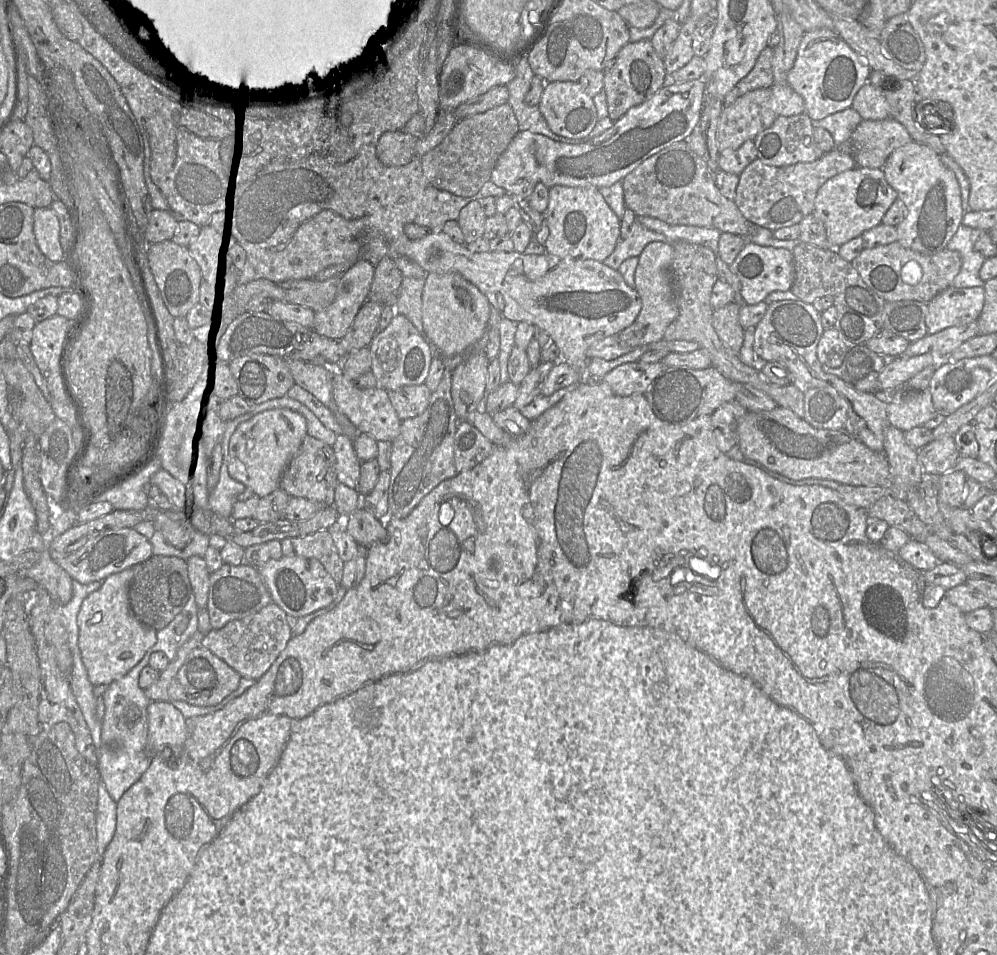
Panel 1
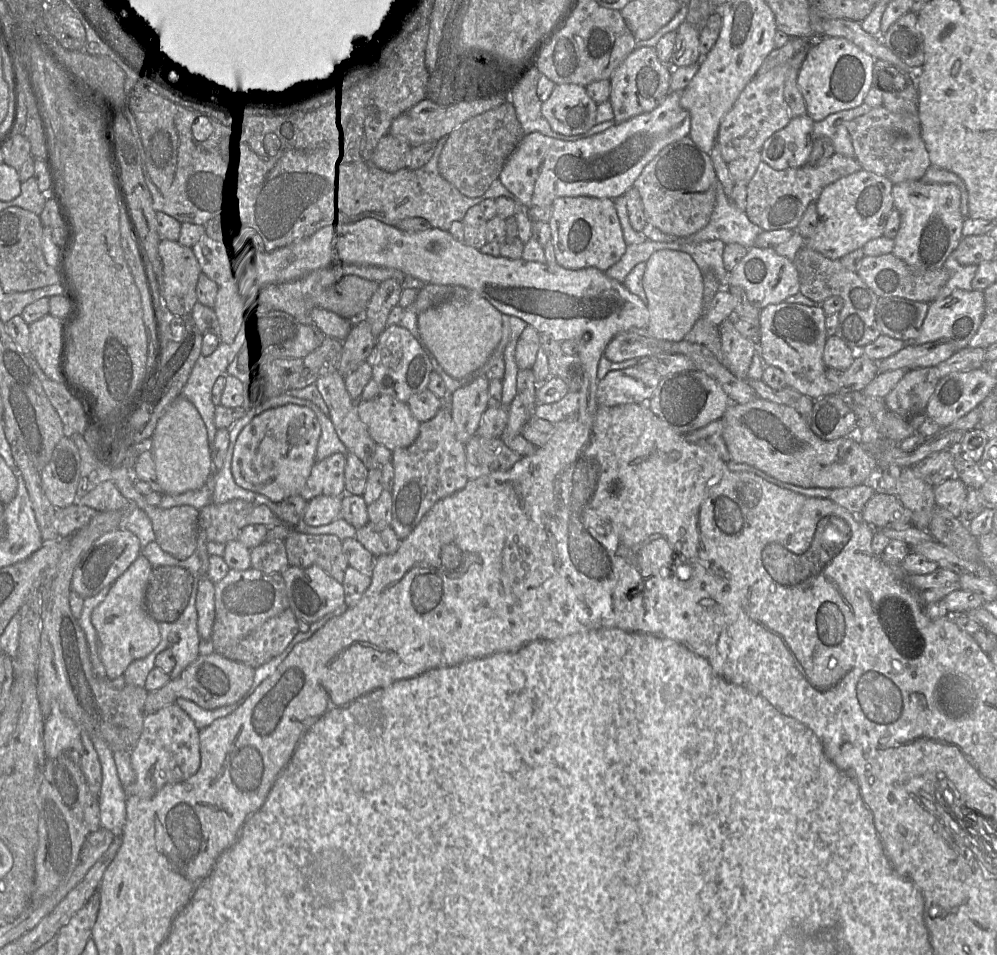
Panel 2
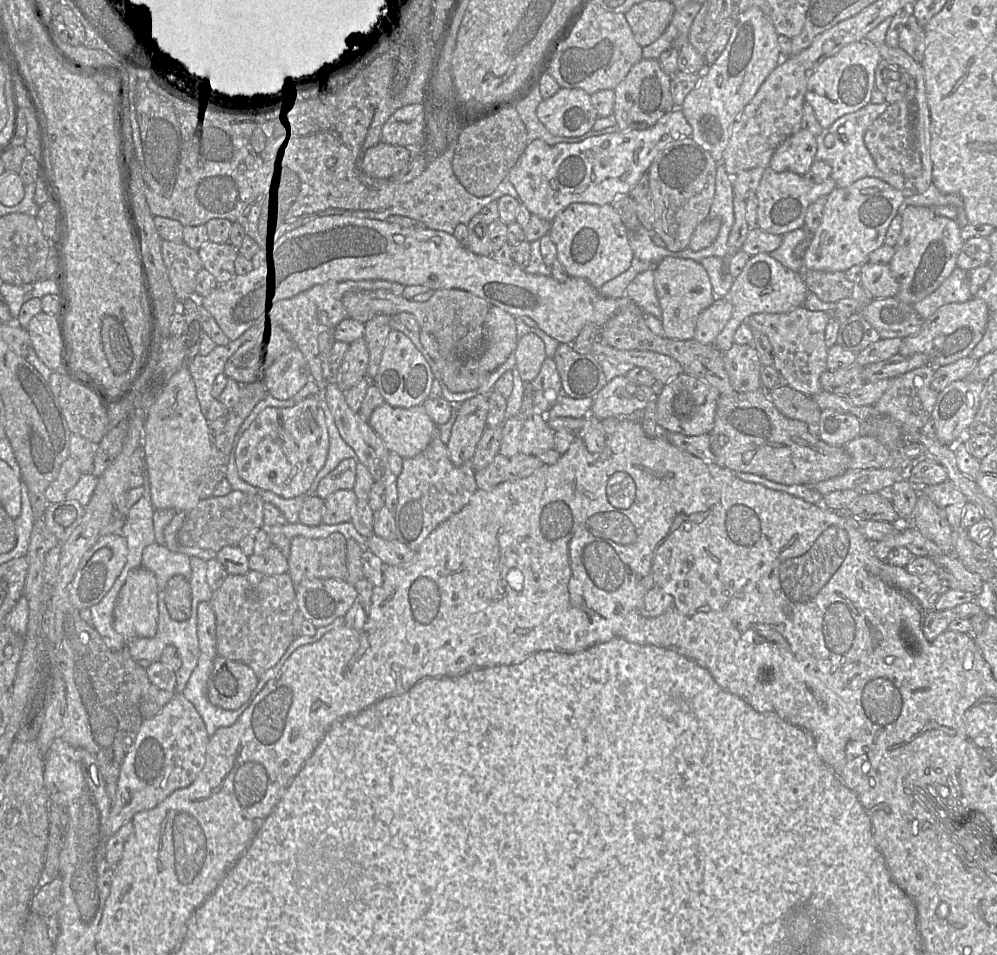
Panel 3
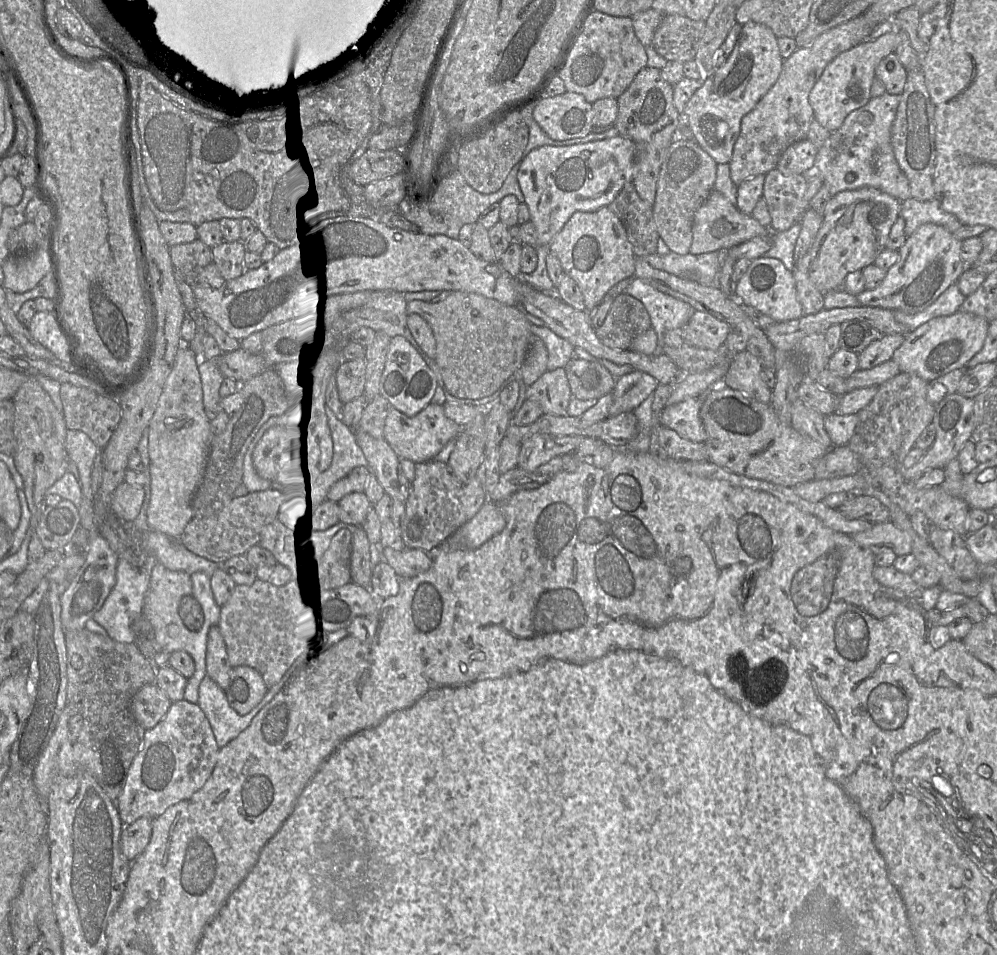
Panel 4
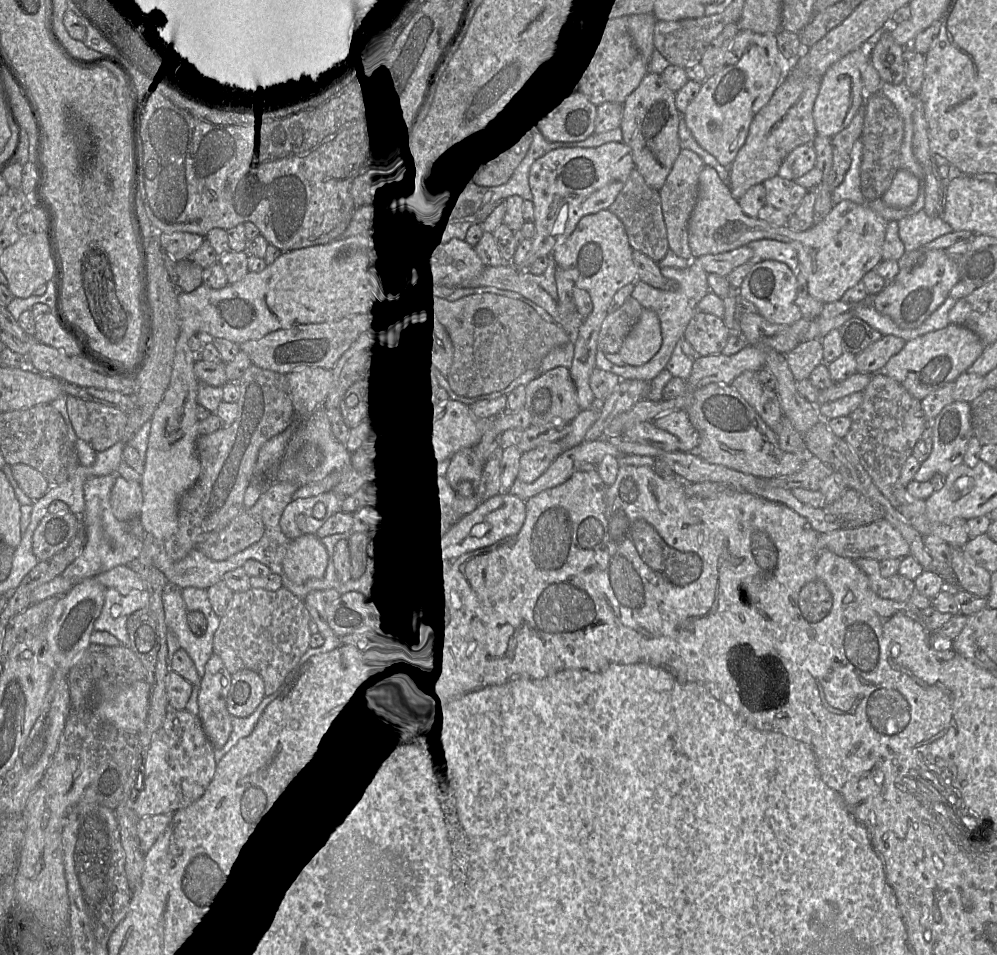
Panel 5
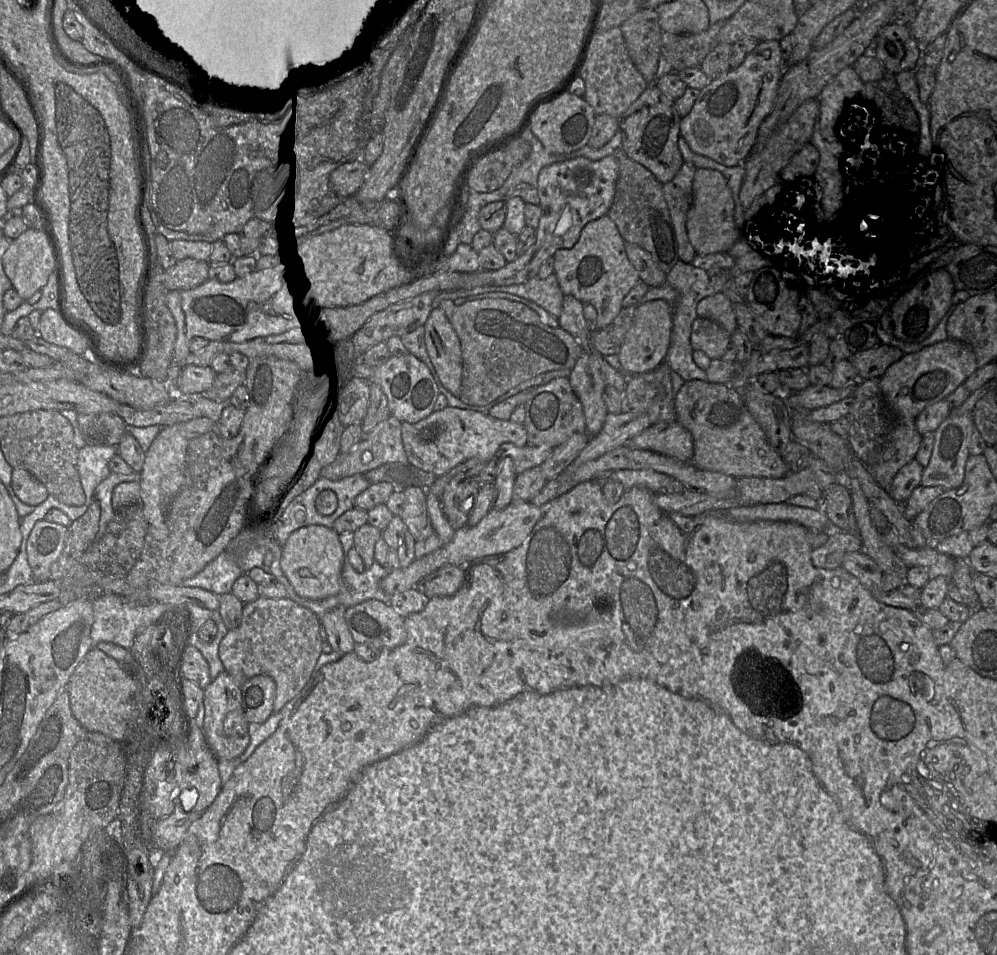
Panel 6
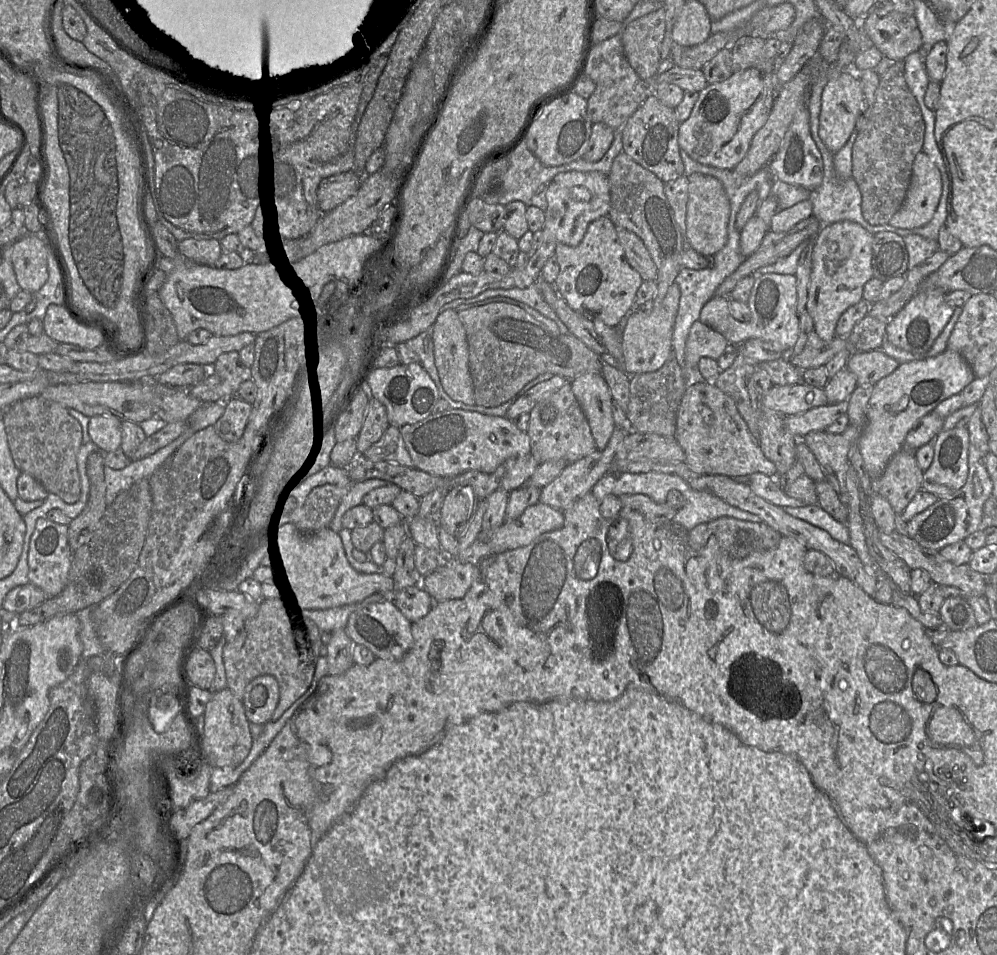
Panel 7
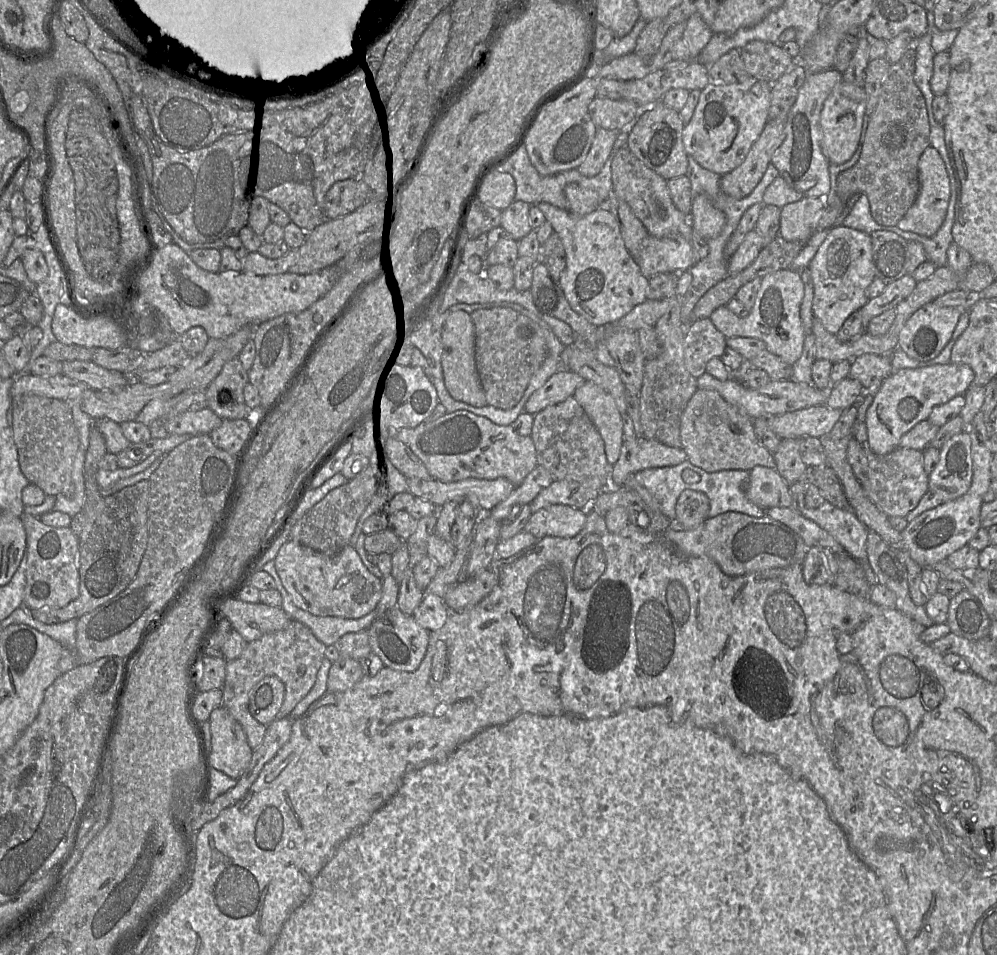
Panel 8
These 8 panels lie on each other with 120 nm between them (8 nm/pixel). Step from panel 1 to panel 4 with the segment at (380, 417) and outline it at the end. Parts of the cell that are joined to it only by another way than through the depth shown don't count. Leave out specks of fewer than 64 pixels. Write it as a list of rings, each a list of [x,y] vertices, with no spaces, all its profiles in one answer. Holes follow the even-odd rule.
[[[430,403],[413,417],[392,408],[385,420],[384,439],[399,458],[419,463],[431,461],[461,430],[461,426],[445,415],[443,405]]]

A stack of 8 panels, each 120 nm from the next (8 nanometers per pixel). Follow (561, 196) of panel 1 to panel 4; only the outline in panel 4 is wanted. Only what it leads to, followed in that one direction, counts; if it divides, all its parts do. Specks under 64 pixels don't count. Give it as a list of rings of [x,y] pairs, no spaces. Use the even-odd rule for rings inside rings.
[[[609,207],[595,212],[575,212],[548,245],[564,272],[578,285],[586,305],[585,311],[589,313],[603,301],[614,285],[635,275],[633,246],[622,222]]]

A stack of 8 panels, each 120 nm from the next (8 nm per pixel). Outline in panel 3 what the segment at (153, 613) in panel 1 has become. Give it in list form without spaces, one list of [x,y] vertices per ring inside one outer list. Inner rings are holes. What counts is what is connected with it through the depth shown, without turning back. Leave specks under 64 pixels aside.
[[[175,575],[168,580],[163,593],[171,618],[177,622],[187,621],[192,608],[190,581],[182,575]]]

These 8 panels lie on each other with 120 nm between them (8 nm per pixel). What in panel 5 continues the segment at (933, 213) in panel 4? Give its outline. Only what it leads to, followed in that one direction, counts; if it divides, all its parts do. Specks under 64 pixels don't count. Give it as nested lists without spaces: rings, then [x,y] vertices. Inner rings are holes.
[[[925,209],[898,221],[899,236],[906,252],[919,249],[938,237],[949,234],[953,228],[940,216],[929,216]]]

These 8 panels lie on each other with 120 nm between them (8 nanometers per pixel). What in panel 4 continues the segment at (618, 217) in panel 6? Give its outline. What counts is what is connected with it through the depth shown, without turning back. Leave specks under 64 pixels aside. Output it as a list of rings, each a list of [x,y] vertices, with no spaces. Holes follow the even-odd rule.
[[[633,181],[626,182],[607,207],[625,227],[636,257],[657,253],[660,236],[653,218],[653,205],[641,199]]]

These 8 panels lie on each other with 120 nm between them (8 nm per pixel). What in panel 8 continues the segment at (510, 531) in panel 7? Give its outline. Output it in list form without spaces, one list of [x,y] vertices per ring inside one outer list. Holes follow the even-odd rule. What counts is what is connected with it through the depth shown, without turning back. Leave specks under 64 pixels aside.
[[[554,504],[531,514],[523,531],[538,539],[546,536],[571,538],[585,526],[586,510]]]

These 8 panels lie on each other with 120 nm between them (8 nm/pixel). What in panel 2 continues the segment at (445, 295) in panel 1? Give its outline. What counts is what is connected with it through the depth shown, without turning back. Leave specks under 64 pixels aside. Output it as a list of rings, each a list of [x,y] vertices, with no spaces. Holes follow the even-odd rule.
[[[458,286],[453,287],[449,299],[418,315],[418,327],[441,368],[453,378],[464,379],[483,367],[493,353],[497,357],[504,355],[511,334],[509,317],[477,292]]]

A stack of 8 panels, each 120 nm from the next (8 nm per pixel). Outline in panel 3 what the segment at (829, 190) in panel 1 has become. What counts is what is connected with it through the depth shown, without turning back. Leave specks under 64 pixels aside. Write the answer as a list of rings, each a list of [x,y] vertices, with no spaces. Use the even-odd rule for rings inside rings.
[[[863,177],[847,187],[836,187],[826,196],[818,228],[809,233],[803,265],[809,270],[845,272],[868,261],[872,251],[884,244],[892,219],[904,207],[904,194],[878,177]]]

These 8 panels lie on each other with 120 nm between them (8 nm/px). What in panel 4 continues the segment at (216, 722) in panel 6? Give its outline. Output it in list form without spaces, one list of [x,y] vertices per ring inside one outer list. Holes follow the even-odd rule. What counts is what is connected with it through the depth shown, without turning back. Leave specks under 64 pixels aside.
[[[212,626],[209,629],[205,661],[207,675],[225,692],[229,686],[231,666],[218,626]]]

